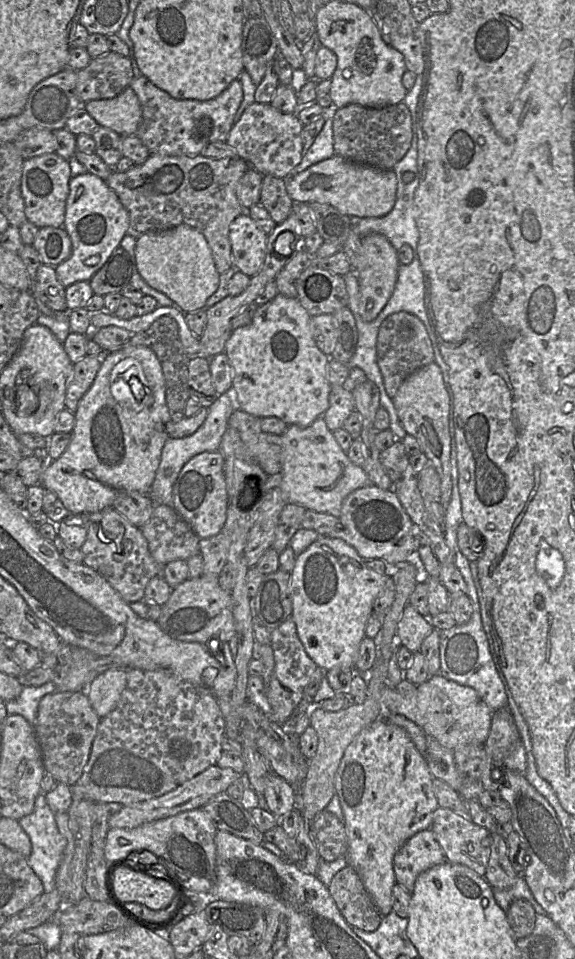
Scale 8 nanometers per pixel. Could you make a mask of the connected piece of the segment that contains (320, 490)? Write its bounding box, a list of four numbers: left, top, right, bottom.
[278,417,371,518]

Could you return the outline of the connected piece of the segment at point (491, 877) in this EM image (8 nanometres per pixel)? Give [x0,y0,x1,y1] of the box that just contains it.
[483,831,518,890]

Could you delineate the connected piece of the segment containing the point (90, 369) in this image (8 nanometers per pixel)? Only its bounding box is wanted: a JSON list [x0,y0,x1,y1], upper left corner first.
[65,355,102,413]

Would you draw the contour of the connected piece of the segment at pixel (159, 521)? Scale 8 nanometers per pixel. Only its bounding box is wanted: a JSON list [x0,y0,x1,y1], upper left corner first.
[140,504,200,566]

